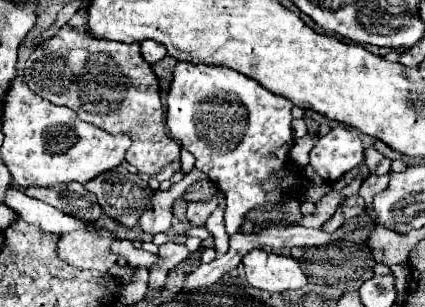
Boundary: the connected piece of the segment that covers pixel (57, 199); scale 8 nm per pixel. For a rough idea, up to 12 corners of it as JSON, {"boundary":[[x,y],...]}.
{"boundary":[[79,182],[51,188],[27,188],[69,216],[99,220],[95,194]]}

